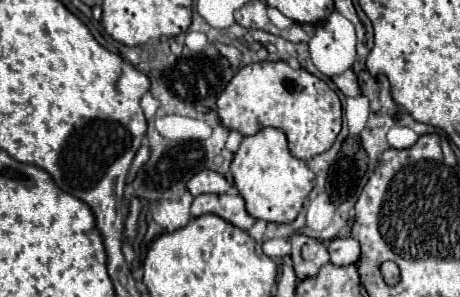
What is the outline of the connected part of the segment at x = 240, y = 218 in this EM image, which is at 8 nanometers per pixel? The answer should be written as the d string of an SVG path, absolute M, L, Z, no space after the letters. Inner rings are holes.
M198 195L192 203L192 217L200 217L200 215L218 215L224 221L236 225L238 229L250 229L256 219L250 217L244 209L244 199L240 195Z

